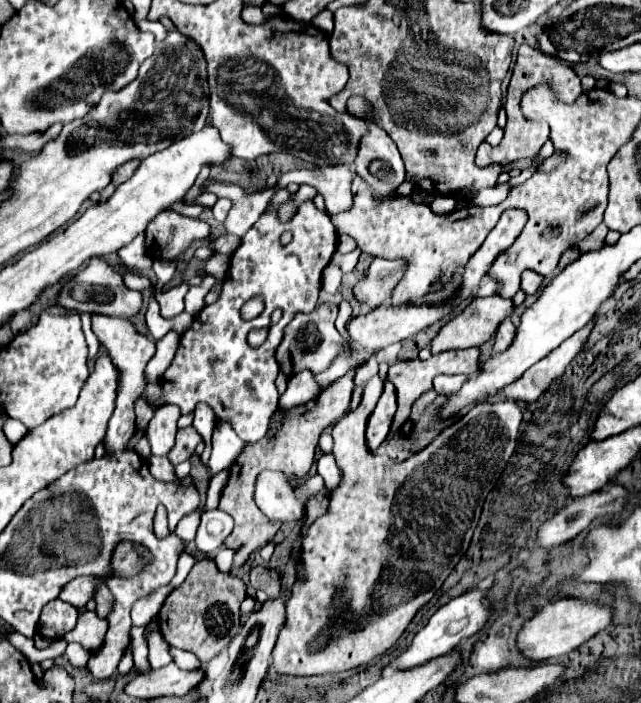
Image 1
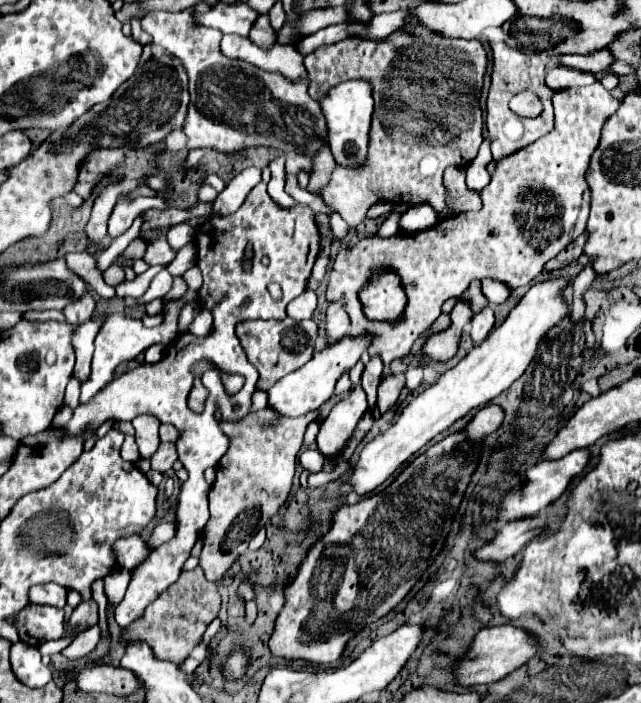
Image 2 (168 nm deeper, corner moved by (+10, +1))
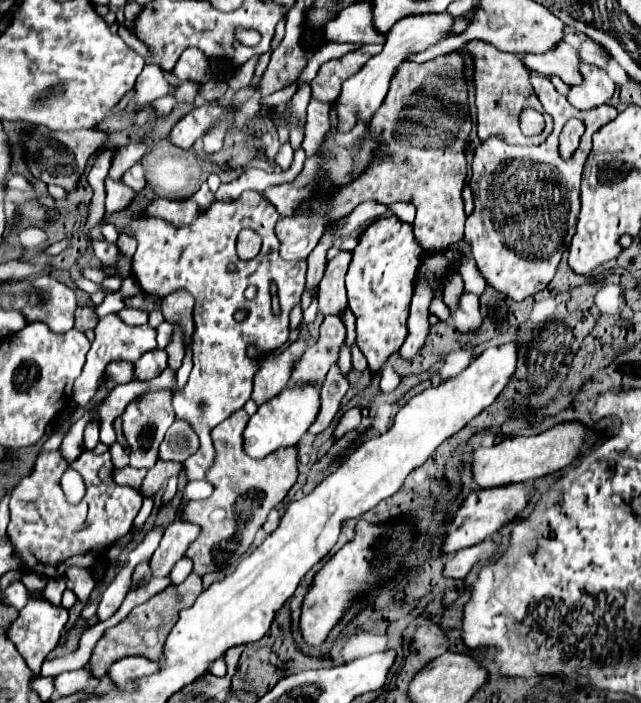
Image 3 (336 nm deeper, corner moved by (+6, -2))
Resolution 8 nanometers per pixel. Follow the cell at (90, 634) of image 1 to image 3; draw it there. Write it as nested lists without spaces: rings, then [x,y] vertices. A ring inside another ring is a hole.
[[[79,567],[69,569],[69,573],[65,575],[65,583],[67,583],[67,589],[71,589],[83,605],[89,603],[91,591],[95,587],[95,581],[89,569],[79,569]]]

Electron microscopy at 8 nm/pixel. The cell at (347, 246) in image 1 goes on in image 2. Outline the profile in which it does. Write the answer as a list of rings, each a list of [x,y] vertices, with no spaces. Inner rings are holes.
[[[318,257],[312,269],[311,276],[317,281],[321,282],[327,276],[330,267],[331,267],[331,260],[329,257],[322,259],[321,257]]]

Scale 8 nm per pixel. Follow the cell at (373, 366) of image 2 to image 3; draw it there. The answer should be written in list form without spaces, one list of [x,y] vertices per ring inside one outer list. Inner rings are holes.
[[[395,215],[377,219],[353,249],[353,261],[347,273],[349,309],[357,319],[357,347],[369,363],[371,377],[377,377],[389,355],[397,353],[407,339],[407,319],[413,295],[413,281],[421,265],[421,253],[413,225],[399,221]]]

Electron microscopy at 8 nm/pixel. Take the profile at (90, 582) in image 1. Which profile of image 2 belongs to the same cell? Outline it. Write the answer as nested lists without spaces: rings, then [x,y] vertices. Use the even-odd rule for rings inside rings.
[[[41,584],[29,590],[29,604],[49,604],[63,608],[65,598],[67,598],[67,590],[59,584]]]

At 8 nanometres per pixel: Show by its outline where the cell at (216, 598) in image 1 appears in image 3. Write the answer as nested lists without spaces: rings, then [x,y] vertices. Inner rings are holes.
[[[191,573],[181,585],[173,585],[167,587],[165,591],[153,595],[149,601],[145,601],[143,605],[135,607],[119,625],[107,629],[103,633],[103,637],[97,641],[89,667],[93,669],[93,675],[103,677],[107,675],[109,667],[123,659],[123,657],[131,657],[131,655],[141,655],[141,657],[149,657],[151,661],[159,661],[163,657],[163,647],[165,647],[165,639],[169,635],[169,629],[173,629],[173,625],[177,623],[179,611],[187,609],[189,605],[193,605],[193,601],[203,593],[203,581],[199,575]]]

